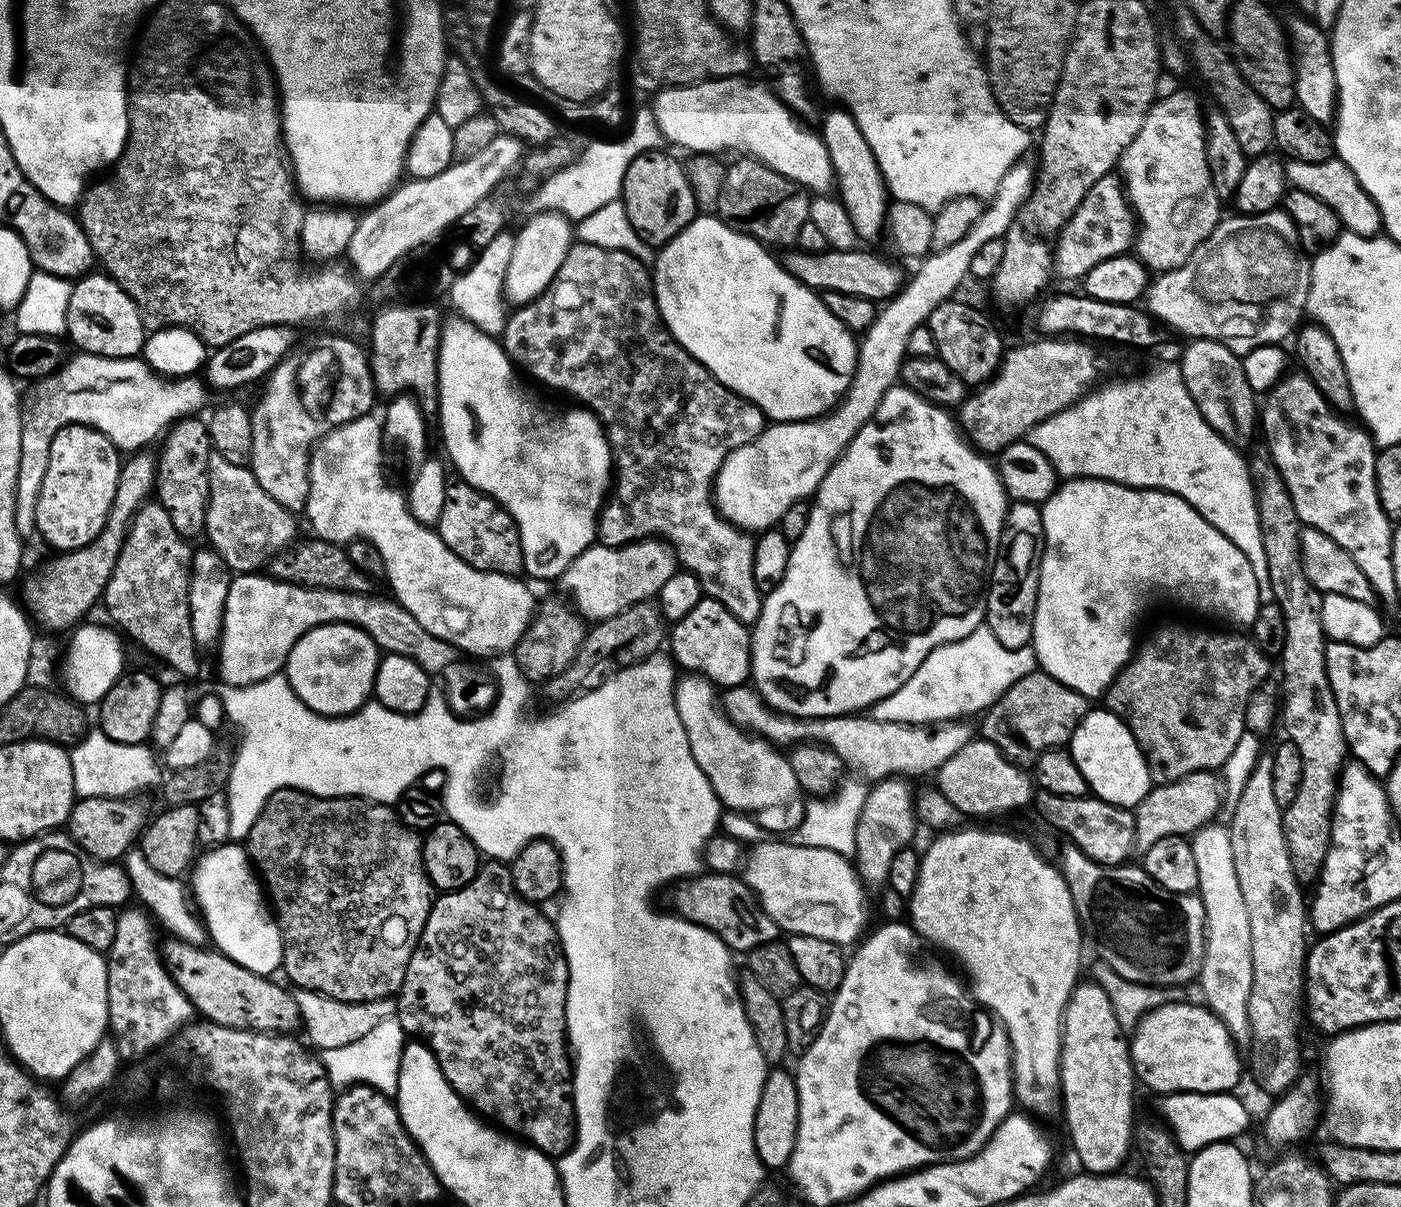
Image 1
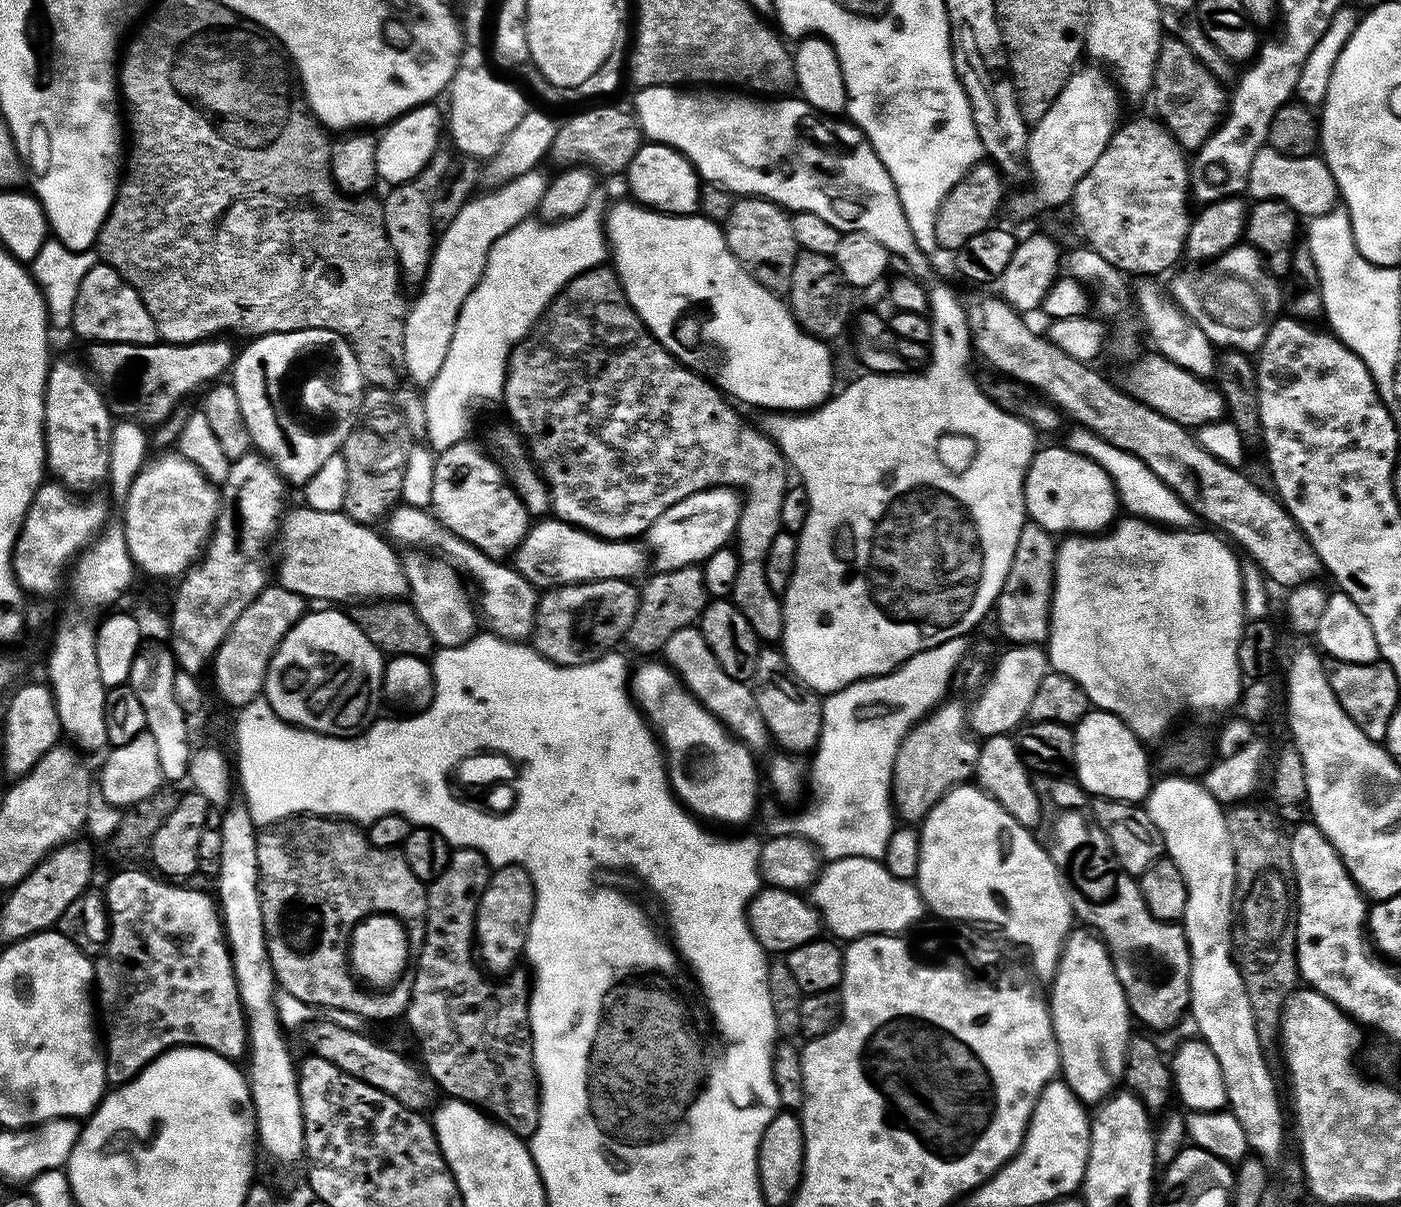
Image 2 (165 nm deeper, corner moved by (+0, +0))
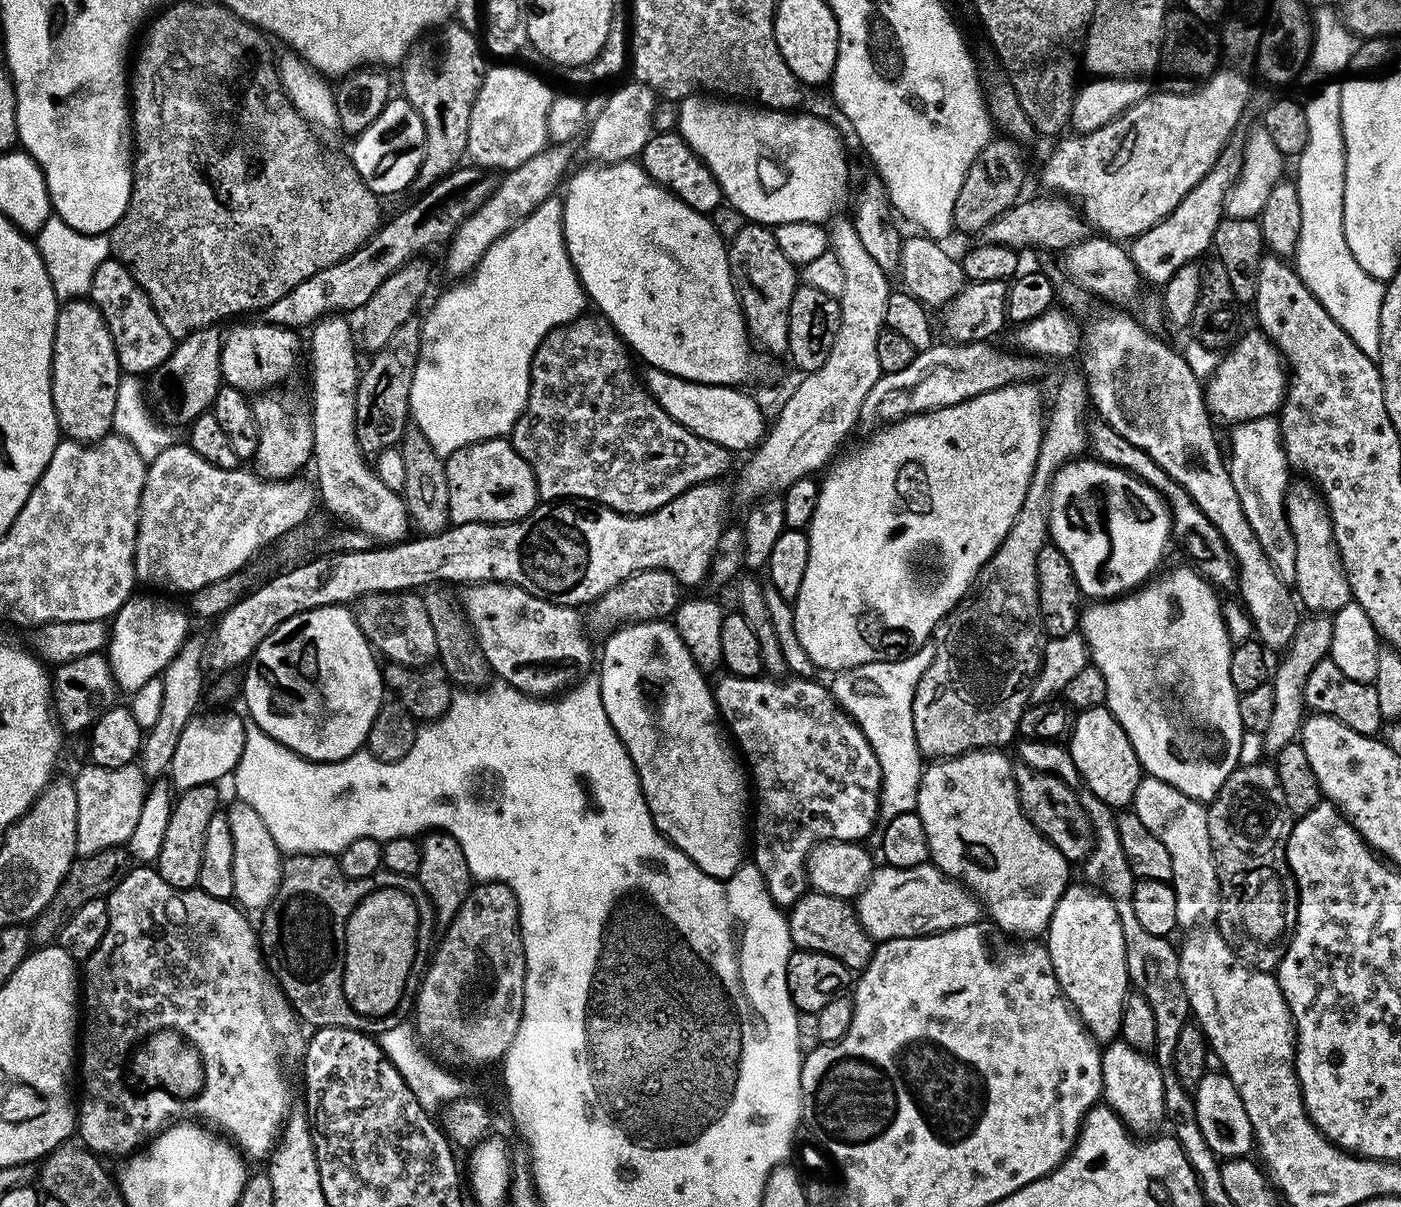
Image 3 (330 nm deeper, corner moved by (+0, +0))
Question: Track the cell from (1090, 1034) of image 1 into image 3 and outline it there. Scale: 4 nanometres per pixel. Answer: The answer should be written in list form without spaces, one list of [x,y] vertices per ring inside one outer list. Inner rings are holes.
[[[1083,883],[1075,884],[1065,888],[1054,906],[1054,914],[1048,920],[1046,929],[1046,947],[1060,989],[1072,1005],[1072,1011],[1079,1016],[1081,1024],[1088,1029],[1093,1040],[1111,1042],[1120,1036],[1124,1000],[1130,993],[1126,970],[1126,938],[1122,938],[1122,922],[1118,922],[1118,910],[1114,910],[1110,898]]]

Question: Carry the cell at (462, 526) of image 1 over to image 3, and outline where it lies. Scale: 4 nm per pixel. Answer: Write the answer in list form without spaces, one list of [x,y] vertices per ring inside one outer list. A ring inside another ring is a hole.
[[[511,439],[480,440],[454,450],[444,460],[449,487],[449,514],[452,524],[485,523],[496,512],[492,496],[516,496],[520,488],[531,489],[536,483],[531,466],[512,448]]]

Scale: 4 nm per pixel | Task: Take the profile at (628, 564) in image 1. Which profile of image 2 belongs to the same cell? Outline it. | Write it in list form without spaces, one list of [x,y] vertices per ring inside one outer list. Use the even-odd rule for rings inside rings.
[[[722,487],[707,488],[704,492],[695,492],[674,502],[674,506],[666,509],[646,533],[651,559],[652,556],[656,559],[655,571],[665,572],[687,564],[699,565],[710,559],[715,551],[735,537],[741,507],[741,493],[735,488]]]

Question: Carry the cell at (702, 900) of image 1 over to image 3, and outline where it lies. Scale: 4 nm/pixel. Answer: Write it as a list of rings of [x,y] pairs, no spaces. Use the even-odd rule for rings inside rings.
[[[813,890],[805,891],[786,916],[792,943],[818,954],[830,954],[850,970],[862,970],[870,962],[874,941],[856,917],[856,909],[847,899]]]

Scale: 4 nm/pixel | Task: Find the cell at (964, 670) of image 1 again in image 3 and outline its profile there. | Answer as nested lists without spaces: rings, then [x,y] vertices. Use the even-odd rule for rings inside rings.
[[[901,658],[870,662],[857,668],[845,668],[830,684],[837,704],[851,716],[853,722],[866,734],[880,767],[880,816],[885,821],[898,814],[916,810],[916,799],[922,775],[922,757],[912,725],[914,690],[920,676],[928,668],[928,660]]]

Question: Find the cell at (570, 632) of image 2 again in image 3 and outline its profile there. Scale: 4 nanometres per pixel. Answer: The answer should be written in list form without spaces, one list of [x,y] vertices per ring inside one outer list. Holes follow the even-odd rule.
[[[652,568],[648,572],[635,572],[595,600],[587,609],[586,624],[593,633],[611,634],[625,624],[641,624],[647,620],[667,621],[675,613],[681,599],[682,585],[666,569]]]

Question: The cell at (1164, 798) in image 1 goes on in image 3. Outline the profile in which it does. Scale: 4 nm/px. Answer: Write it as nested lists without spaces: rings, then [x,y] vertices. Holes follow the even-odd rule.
[[[1308,614],[1301,619],[1298,630],[1294,634],[1292,643],[1283,653],[1284,659],[1272,672],[1270,683],[1274,690],[1274,709],[1270,718],[1270,725],[1262,733],[1260,740],[1268,756],[1275,756],[1278,750],[1293,743],[1299,737],[1300,726],[1306,719],[1306,705],[1304,702],[1304,687],[1308,676],[1331,653],[1334,626],[1332,616],[1328,614]]]

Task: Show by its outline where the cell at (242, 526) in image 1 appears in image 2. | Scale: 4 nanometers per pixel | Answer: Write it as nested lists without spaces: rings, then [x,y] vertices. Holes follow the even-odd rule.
[[[307,506],[288,508],[278,524],[279,587],[304,597],[308,602],[329,600],[332,606],[344,606],[340,604],[347,600],[375,602],[407,597],[410,585],[405,565],[400,565],[396,548],[375,530],[375,527],[359,524],[344,511],[323,512]]]

